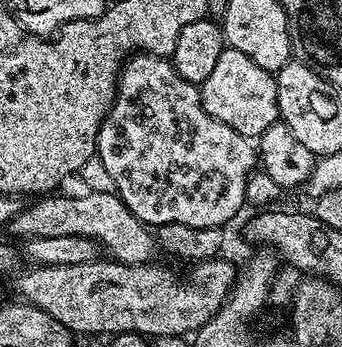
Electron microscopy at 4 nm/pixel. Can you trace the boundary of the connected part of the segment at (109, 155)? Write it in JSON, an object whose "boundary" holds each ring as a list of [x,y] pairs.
{"boundary":[[[144,53],[134,54],[121,68],[121,78],[117,81],[117,99],[113,102],[113,108],[109,110],[103,125],[99,129],[96,158],[103,161],[103,166],[107,168],[107,173],[113,182],[113,191],[121,196],[122,201],[127,205],[127,209],[131,209],[131,213],[137,220],[153,229],[168,223],[224,228],[225,223],[231,222],[240,213],[241,207],[246,206],[247,181],[255,170],[254,144],[244,135],[235,133],[235,129],[231,129],[231,125],[223,125],[223,121],[215,121],[215,117],[211,117],[211,113],[207,113],[207,109],[203,109],[198,84],[184,79],[175,70],[168,58]]]}

